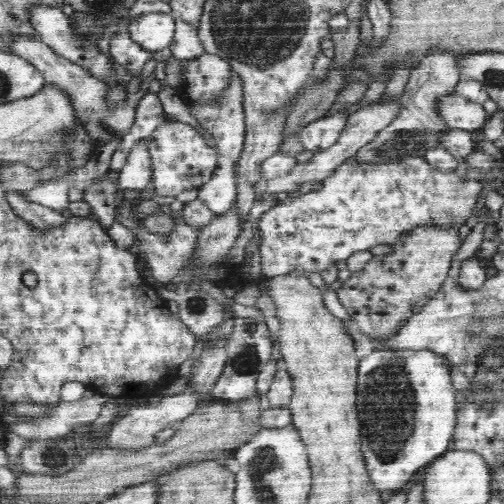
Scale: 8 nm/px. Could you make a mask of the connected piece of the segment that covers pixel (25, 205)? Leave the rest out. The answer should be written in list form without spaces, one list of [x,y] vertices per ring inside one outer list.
[[[5,190],[6,200],[20,218],[27,219],[31,226],[39,227],[39,230],[50,230],[56,226],[62,226],[66,217],[47,206],[30,202],[19,191]]]

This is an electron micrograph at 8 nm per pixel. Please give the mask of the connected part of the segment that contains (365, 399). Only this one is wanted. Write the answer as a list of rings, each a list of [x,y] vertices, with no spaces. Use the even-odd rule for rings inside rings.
[[[376,350],[360,360],[359,373],[357,376],[357,410],[360,421],[361,450],[365,459],[365,469],[368,470],[368,478],[372,488],[376,490],[400,490],[406,482],[414,482],[420,475],[420,468],[430,465],[436,458],[444,455],[450,446],[450,440],[456,426],[456,398],[457,389],[453,386],[452,375],[447,360],[443,355],[435,354],[428,350],[424,351],[392,351]]]

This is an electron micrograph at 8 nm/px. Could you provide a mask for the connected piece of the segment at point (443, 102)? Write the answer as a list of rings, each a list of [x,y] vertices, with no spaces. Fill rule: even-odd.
[[[456,92],[439,96],[435,111],[448,125],[448,129],[472,131],[475,134],[490,118],[482,104],[468,100]]]

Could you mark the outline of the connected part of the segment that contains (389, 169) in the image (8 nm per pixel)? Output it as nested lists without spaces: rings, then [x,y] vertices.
[[[412,157],[412,160],[406,162],[406,166],[380,166],[379,163],[363,162],[362,159],[354,160],[354,158],[348,158],[346,162],[334,169],[334,172],[327,176],[319,184],[322,185],[322,190],[318,188],[318,192],[314,189],[306,194],[291,195],[290,198],[285,200],[282,204],[278,203],[270,210],[261,215],[259,223],[256,224],[260,231],[260,254],[262,255],[262,273],[267,276],[279,276],[279,274],[288,274],[288,270],[301,269],[306,272],[316,272],[327,268],[339,260],[346,260],[349,256],[352,256],[354,252],[361,250],[369,250],[376,244],[398,244],[402,238],[406,237],[412,229],[421,228],[422,225],[436,225],[440,228],[456,228],[456,224],[462,224],[464,220],[470,218],[470,214],[476,206],[476,200],[478,200],[478,194],[482,192],[482,184],[480,182],[474,182],[474,180],[466,180],[466,178],[460,178],[452,172],[440,172],[439,169],[432,168],[432,165],[428,164],[425,157]]]

